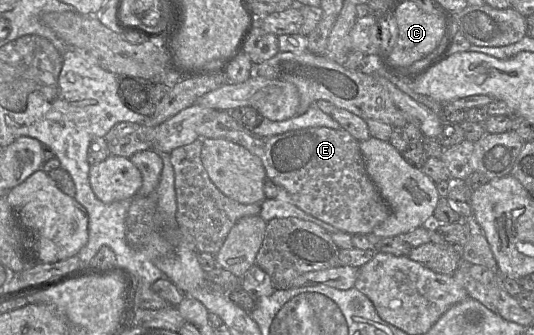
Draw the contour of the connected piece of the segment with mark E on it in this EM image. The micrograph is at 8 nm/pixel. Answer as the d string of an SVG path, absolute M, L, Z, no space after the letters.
M214 111L209 115L209 119L198 127L198 134L202 139L222 138L246 148L261 160L267 179L284 188L298 208L342 232L350 235L370 234L391 214L389 206L366 172L359 142L342 128L335 130L314 127L289 131L272 137L260 137L238 125L229 111Z

